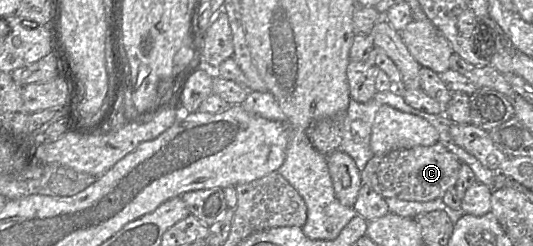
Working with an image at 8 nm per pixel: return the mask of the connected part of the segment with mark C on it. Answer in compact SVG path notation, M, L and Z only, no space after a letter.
M437 142L431 146L415 146L373 156L361 177L363 184L384 198L427 202L441 198L447 189L455 186L461 164L456 155Z

